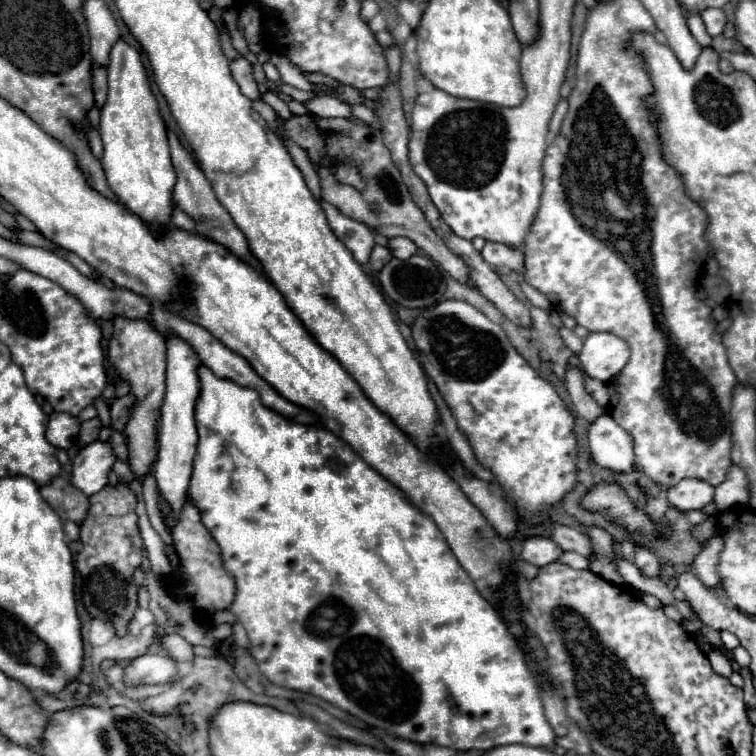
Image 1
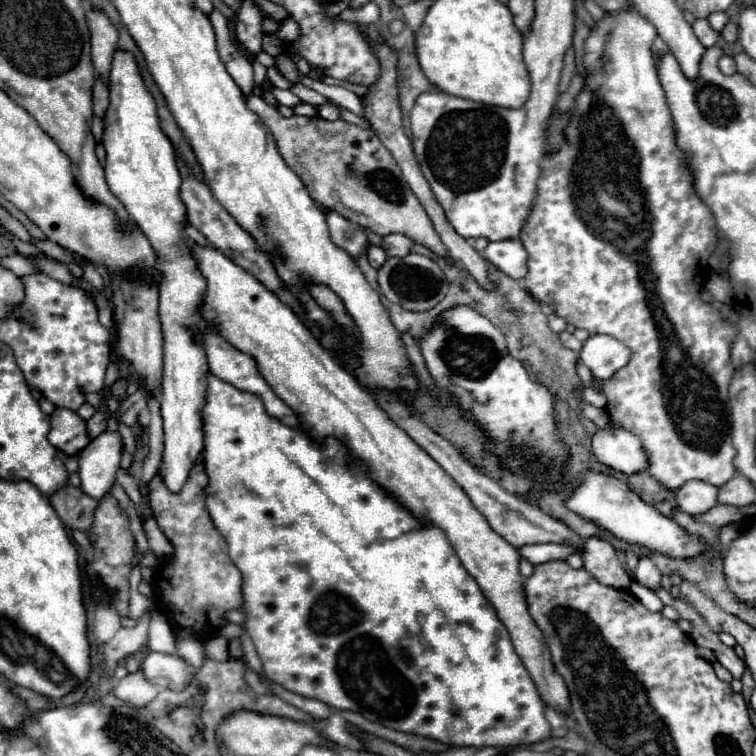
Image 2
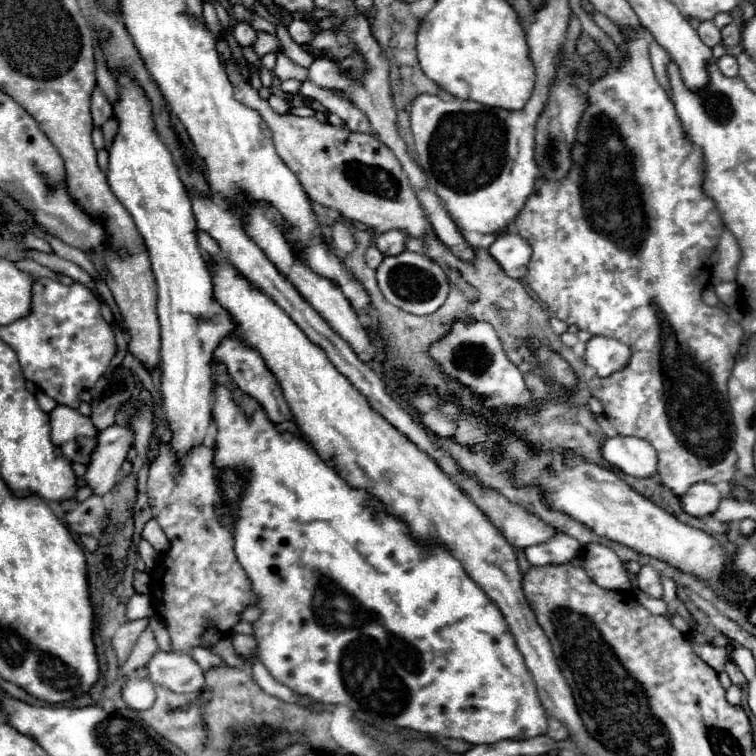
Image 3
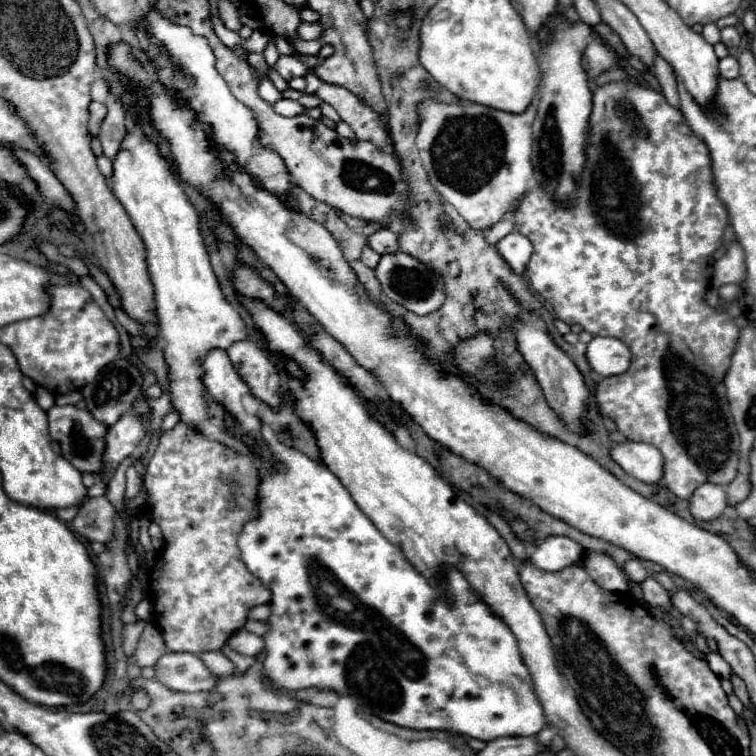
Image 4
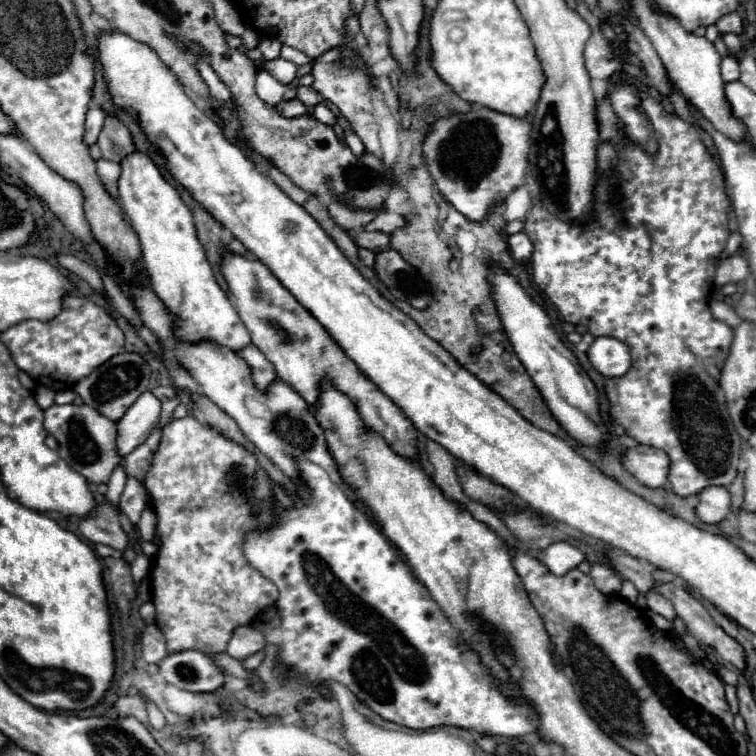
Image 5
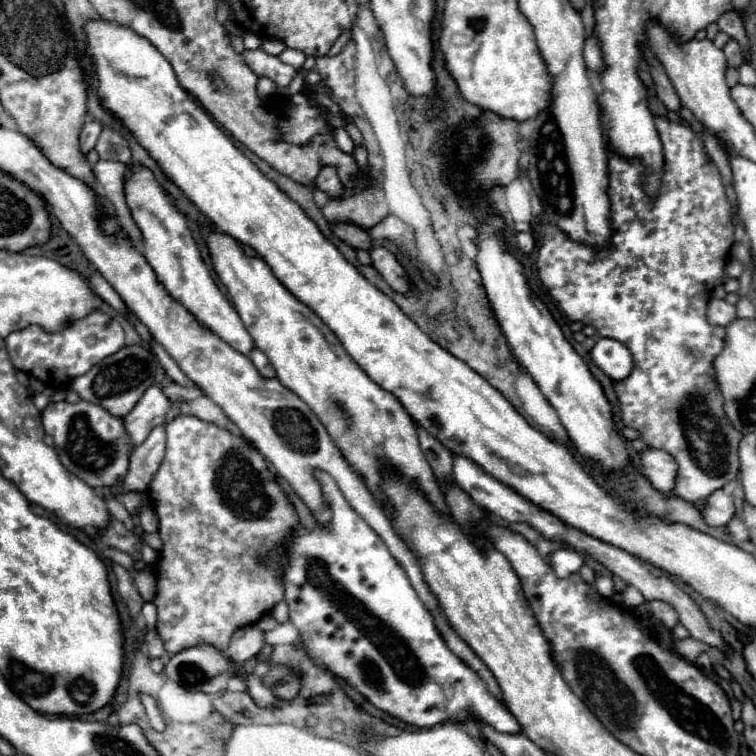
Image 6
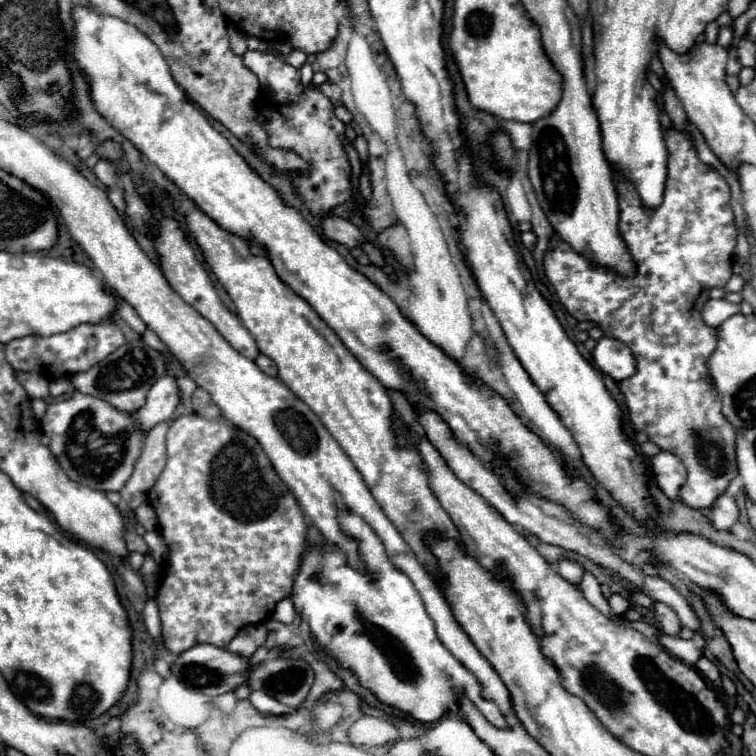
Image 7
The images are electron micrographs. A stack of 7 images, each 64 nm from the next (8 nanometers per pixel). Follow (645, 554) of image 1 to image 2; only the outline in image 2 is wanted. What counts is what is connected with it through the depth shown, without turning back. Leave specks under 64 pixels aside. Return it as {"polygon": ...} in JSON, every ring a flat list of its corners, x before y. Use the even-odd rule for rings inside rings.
{"polygon":[[640,558,640,564,634,572,634,578,640,586,646,586,648,590,656,590,656,588,660,588,662,574,658,572,658,568,654,566,654,562,650,558]]}

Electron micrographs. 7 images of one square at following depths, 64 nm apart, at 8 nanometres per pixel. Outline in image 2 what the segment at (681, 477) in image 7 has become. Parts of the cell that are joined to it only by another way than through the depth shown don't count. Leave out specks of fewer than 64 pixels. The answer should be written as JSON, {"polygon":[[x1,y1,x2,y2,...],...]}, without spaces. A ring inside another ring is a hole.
{"polygon":[[618,428,598,430,594,434,594,438,592,438,592,452,594,452,594,456,602,464,606,464,606,466,610,466,616,472,622,472,626,476,648,470,648,452,644,452,644,446,642,446,640,438,634,436,634,434,630,434,630,432,626,432,626,430,618,430]]}

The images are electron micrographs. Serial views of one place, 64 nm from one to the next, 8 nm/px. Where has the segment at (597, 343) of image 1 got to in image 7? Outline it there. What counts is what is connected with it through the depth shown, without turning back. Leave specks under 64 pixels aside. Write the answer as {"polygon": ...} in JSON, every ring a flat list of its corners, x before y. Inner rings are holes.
{"polygon":[[600,338,592,356,596,366,616,382,622,382,636,372,636,360,630,348,616,338]]}

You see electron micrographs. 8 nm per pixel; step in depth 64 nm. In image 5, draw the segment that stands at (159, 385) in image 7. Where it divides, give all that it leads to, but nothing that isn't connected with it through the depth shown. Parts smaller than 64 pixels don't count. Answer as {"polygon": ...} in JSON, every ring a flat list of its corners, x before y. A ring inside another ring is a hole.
{"polygon":[[146,390,132,404,132,408,118,420,116,444,120,456,128,456,134,448,146,442,152,428,158,426,160,410,162,410,162,402,150,390]]}

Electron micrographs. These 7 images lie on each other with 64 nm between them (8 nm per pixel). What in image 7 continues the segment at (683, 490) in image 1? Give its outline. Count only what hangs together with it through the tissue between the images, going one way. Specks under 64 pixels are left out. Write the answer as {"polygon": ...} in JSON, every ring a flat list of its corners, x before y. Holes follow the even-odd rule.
{"polygon":[[722,494,708,510,708,518,718,530,730,530,738,522,738,516,740,512,738,512,736,500,730,494]]}

